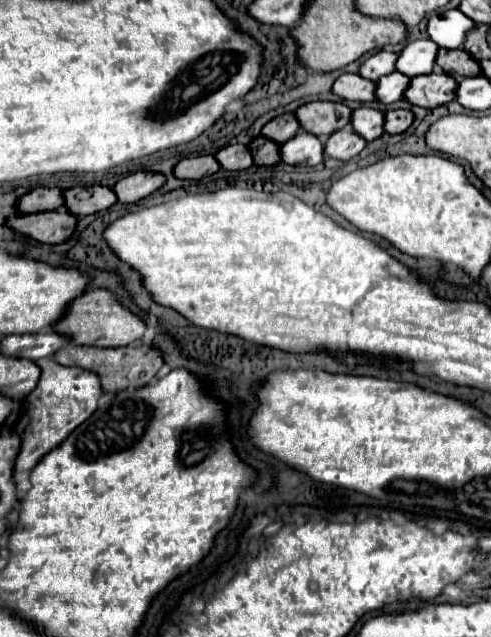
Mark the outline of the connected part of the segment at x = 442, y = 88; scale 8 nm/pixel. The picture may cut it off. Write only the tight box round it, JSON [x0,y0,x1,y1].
[405,71,457,109]

